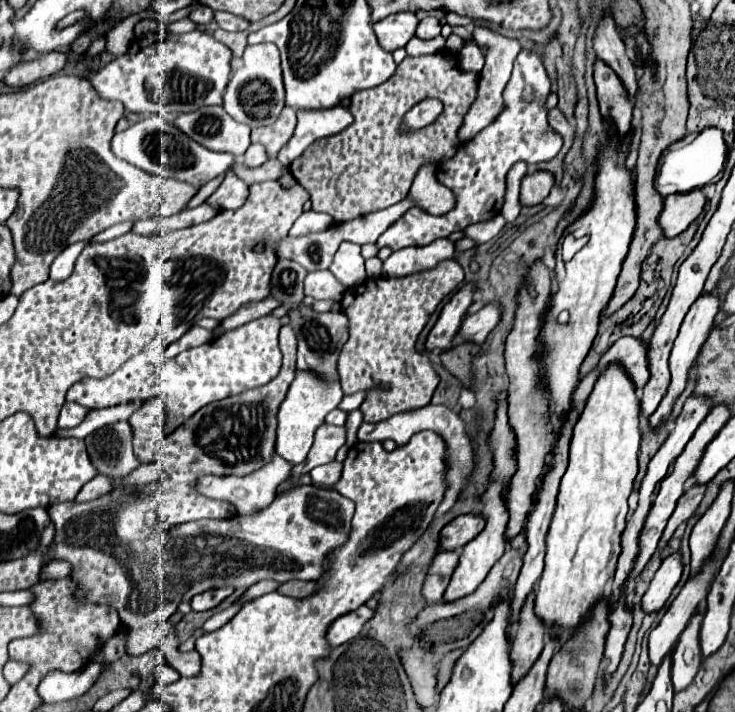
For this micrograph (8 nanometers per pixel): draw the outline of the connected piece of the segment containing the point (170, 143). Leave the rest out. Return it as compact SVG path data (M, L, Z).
M159 114L143 118L139 122L131 124L123 132L115 132L115 136L111 138L111 150L119 158L135 164L137 168L141 168L145 172L151 172L151 174L157 174L157 176L169 176L169 178L187 182L187 184L195 186L197 190L201 186L205 186L211 178L223 174L233 164L231 154L213 152L213 150L199 146L195 140L187 138L187 134L183 134L177 126L167 122Z

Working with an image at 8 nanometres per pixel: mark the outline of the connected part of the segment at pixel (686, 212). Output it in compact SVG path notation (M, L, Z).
M703 190L667 196L663 210L659 214L659 226L665 234L665 238L675 238L683 230L687 230L689 224L703 212L705 200L707 200L707 196Z

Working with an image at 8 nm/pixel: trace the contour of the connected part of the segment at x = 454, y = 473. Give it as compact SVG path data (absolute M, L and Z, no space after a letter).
M427 404L427 406L421 406L419 410L411 410L407 414L395 414L391 418L387 418L387 422L379 422L379 424L367 424L363 422L361 428L359 428L359 440L361 442L371 442L371 440L385 440L385 438L391 438L395 440L395 444L405 444L415 432L421 432L421 430L433 430L437 432L443 440L445 440L445 480L447 480L447 490L445 490L445 496L443 496L443 502L439 504L439 514L445 514L453 502L457 500L459 492L465 488L465 480L469 476L469 470L473 468L473 454L471 454L471 444L469 444L469 438L465 434L465 426L461 422L461 418L449 410L447 406L435 406L435 404Z

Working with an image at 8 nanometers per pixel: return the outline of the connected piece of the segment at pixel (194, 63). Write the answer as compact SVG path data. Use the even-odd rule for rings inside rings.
M201 30L171 36L161 42L149 44L145 48L133 46L125 54L113 58L107 66L99 70L87 70L85 78L95 86L99 96L123 102L125 112L153 114L153 112L189 112L203 106L215 106L223 102L223 94L231 74L231 50L217 42L213 36ZM121 72L127 72L121 76ZM177 72L187 72L183 88Z

